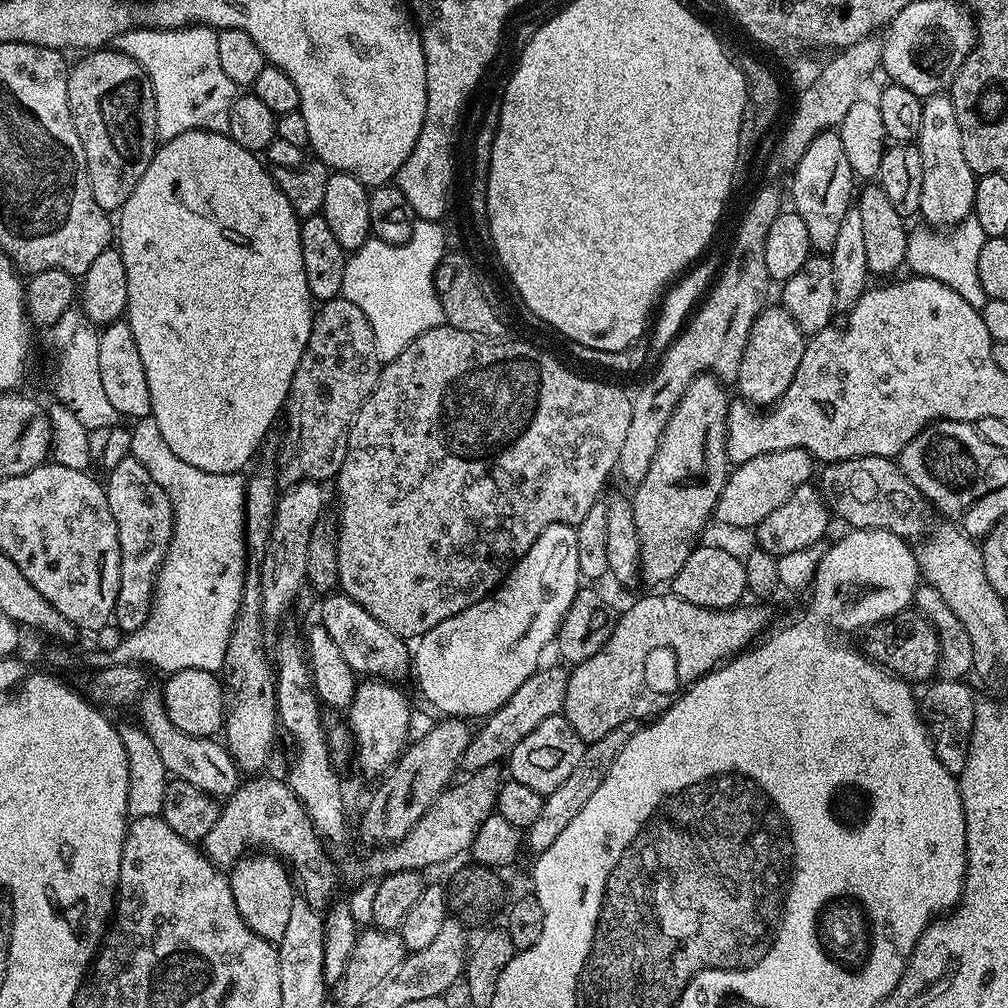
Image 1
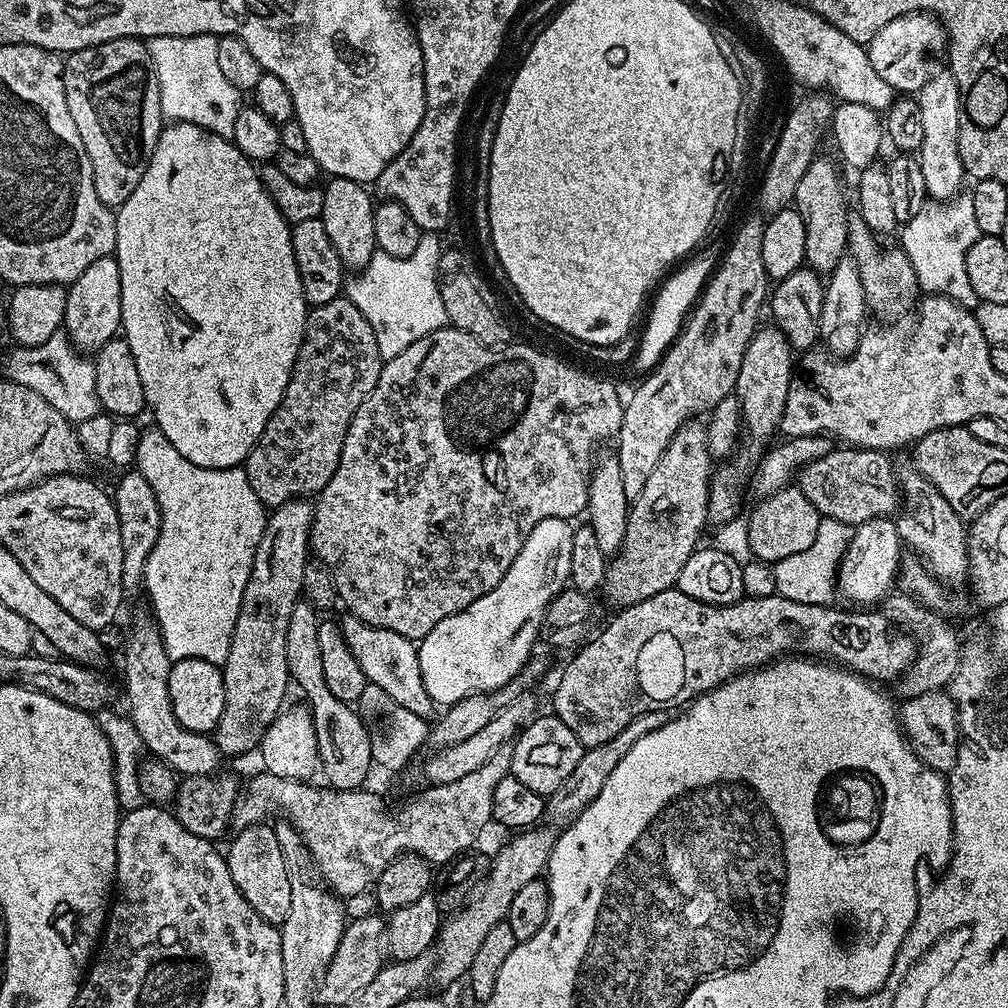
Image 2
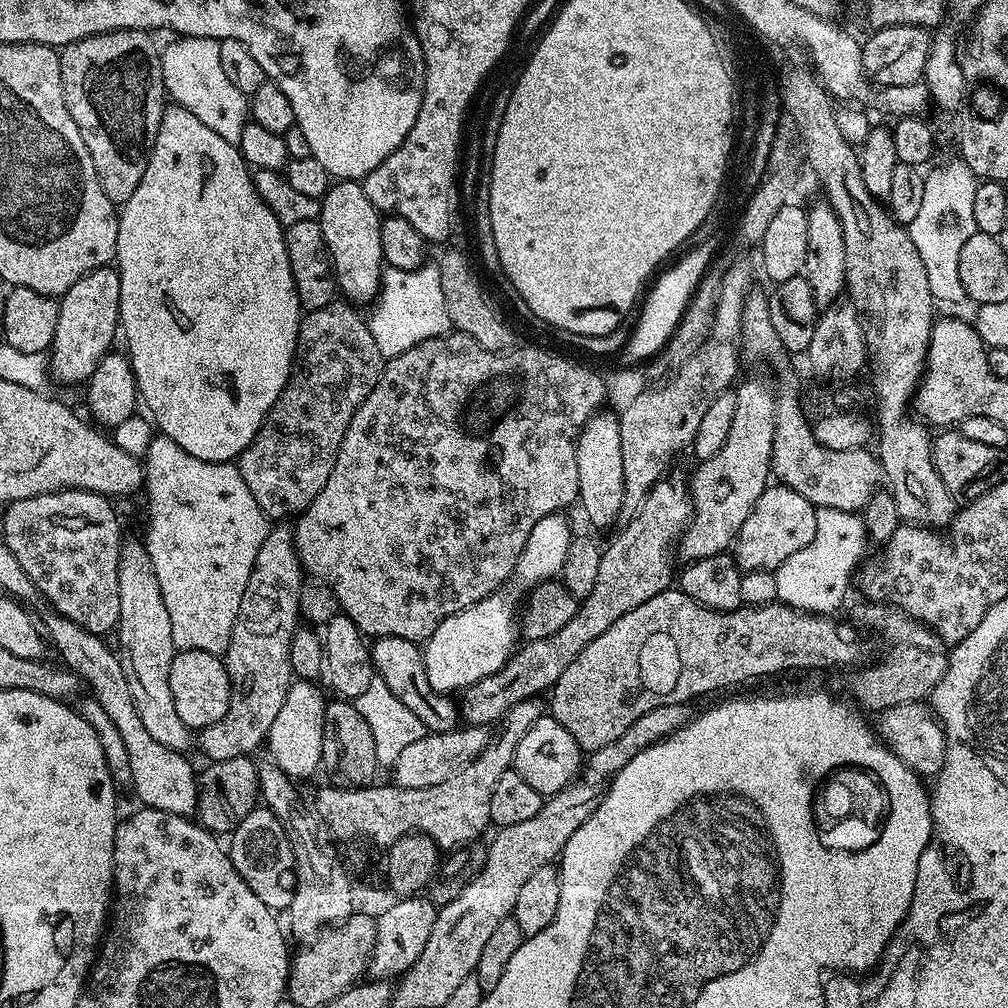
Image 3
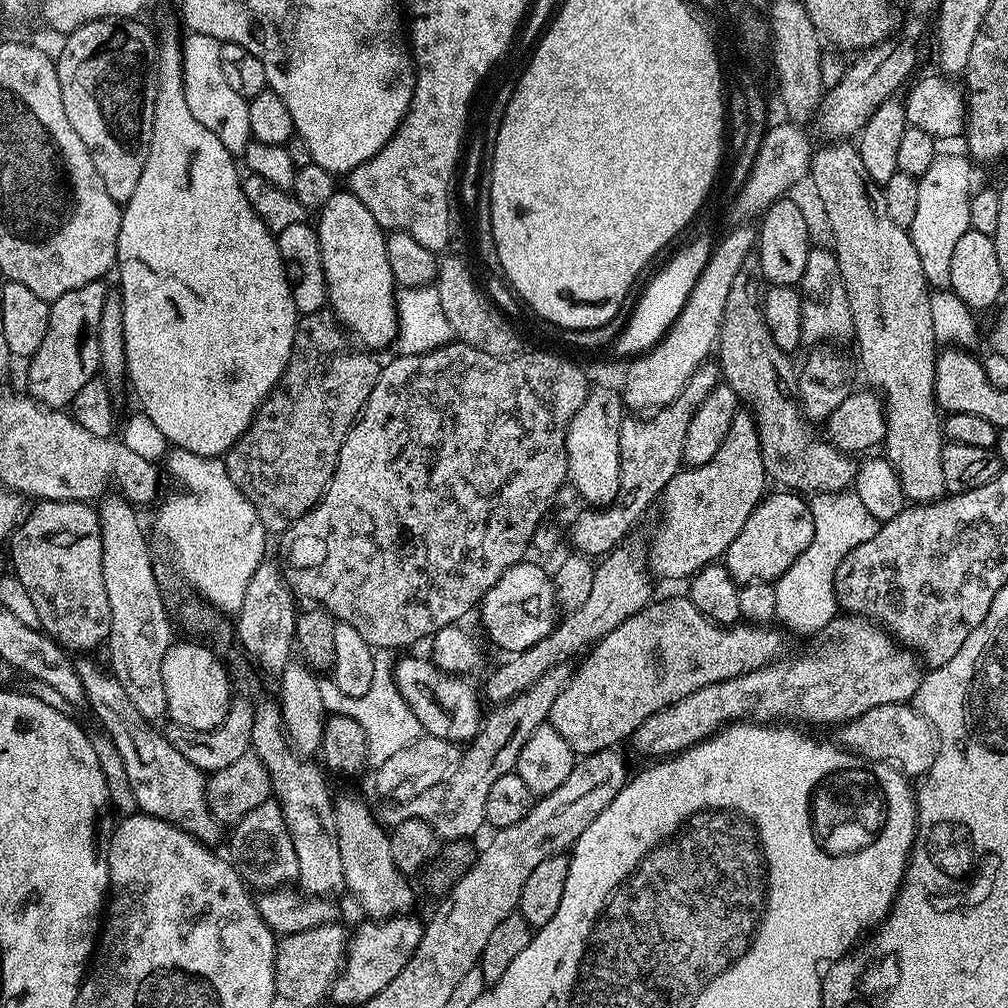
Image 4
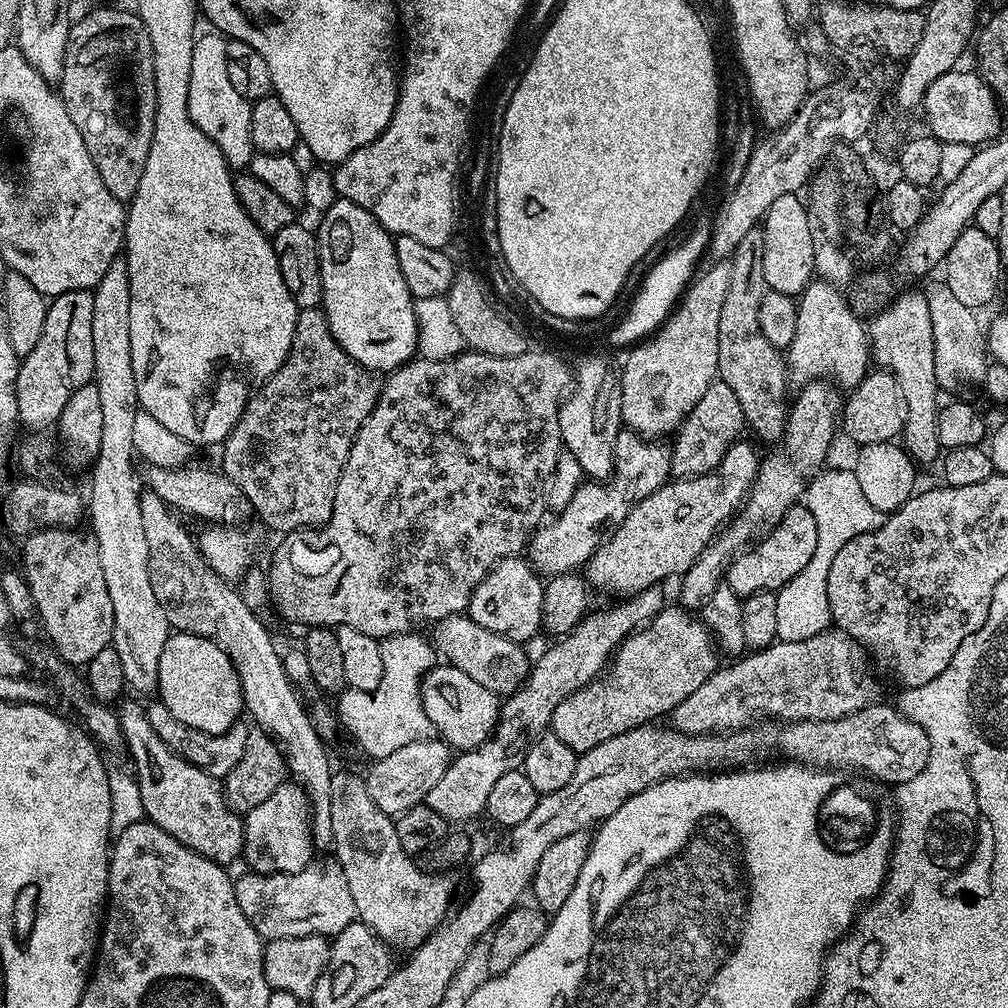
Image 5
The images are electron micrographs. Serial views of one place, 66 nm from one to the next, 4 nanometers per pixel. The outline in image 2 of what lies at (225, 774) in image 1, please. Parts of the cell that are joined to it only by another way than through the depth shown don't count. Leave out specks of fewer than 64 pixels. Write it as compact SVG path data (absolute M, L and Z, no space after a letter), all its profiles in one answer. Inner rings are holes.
M140 620L133 626L124 648L124 688L128 691L126 715L141 735L143 747L173 772L181 777L211 776L219 769L216 767L222 761L222 753L211 735L186 730L182 722L174 718L174 706L170 702L170 670L174 662L167 656L160 629L148 620Z

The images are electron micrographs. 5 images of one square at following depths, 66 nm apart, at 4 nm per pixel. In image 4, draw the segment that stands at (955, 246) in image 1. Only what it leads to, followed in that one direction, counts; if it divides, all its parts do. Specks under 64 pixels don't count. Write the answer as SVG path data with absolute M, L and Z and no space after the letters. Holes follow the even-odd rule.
M946 154L936 157L926 174L918 178L918 203L914 222L909 228L909 236L922 261L924 276L931 287L945 289L949 287L950 258L962 234L971 229L969 202L972 186L971 159L960 154Z

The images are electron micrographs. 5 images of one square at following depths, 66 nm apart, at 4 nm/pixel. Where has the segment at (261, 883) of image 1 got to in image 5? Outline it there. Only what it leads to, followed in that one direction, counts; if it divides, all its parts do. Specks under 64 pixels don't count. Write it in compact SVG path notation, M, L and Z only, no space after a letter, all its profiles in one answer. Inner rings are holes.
M295 782L280 784L270 798L246 813L243 822L242 860L248 863L251 871L269 876L279 872L300 872L313 863L312 806L302 785Z

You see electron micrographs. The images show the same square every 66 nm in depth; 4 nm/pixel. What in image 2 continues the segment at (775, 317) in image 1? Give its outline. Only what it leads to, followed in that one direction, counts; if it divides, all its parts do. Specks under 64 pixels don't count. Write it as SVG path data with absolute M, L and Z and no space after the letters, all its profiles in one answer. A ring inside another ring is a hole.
M775 326L761 327L746 346L734 393L740 400L742 443L727 462L721 463L724 464L721 468L719 465L713 471L712 479L708 481L708 519L713 525L728 524L739 514L740 503L744 500L744 487L749 487L750 477L757 471L757 465L766 452L764 443L779 430L783 420L785 423L794 375L792 355L794 349Z

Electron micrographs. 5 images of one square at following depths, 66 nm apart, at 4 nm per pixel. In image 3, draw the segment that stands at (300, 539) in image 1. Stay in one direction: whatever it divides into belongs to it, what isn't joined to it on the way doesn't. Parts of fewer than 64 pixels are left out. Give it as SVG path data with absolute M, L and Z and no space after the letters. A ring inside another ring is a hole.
M288 526L269 527L268 536L262 542L262 548L254 561L246 584L241 605L238 607L237 620L230 634L229 646L222 659L228 670L228 681L232 683L232 697L228 703L226 714L218 722L199 729L198 748L205 752L209 761L229 760L239 756L251 757L256 747L263 745L268 739L268 731L273 725L282 702L286 699L294 681L290 662L291 638L298 627L300 615L300 586L302 569L296 556L296 543L292 540L293 529Z

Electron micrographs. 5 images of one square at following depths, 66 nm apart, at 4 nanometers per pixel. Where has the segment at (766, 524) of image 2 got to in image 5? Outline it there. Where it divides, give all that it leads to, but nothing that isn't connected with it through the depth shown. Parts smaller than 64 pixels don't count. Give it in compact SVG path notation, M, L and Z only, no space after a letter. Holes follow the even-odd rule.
M797 502L790 510L786 510L786 514L782 514L779 522L765 536L761 536L733 560L728 568L726 582L730 590L734 590L734 594L738 594L741 598L759 592L776 592L783 588L786 582L790 582L790 578L794 578L796 574L802 574L806 562L814 558L814 546L818 546L818 522L814 522L814 514L810 514L810 510L804 507L803 503Z

